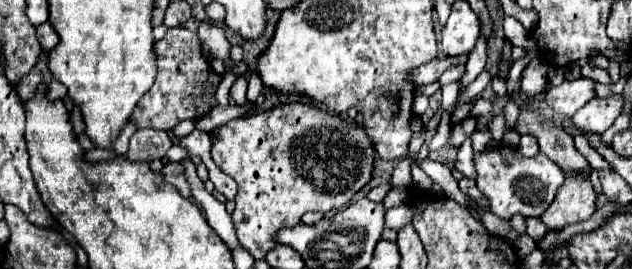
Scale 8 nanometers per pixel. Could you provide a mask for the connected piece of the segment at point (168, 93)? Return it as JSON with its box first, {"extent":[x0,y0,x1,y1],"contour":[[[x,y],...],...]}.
{"extent":[128,26,222,130],"contour":[[[184,26],[168,28],[166,36],[154,42],[156,54],[156,80],[136,104],[128,122],[136,124],[136,128],[156,128],[156,130],[174,130],[174,126],[182,120],[198,120],[208,114],[216,104],[214,94],[222,76],[214,72],[208,60],[202,56],[200,38],[196,32],[190,32]]]}

